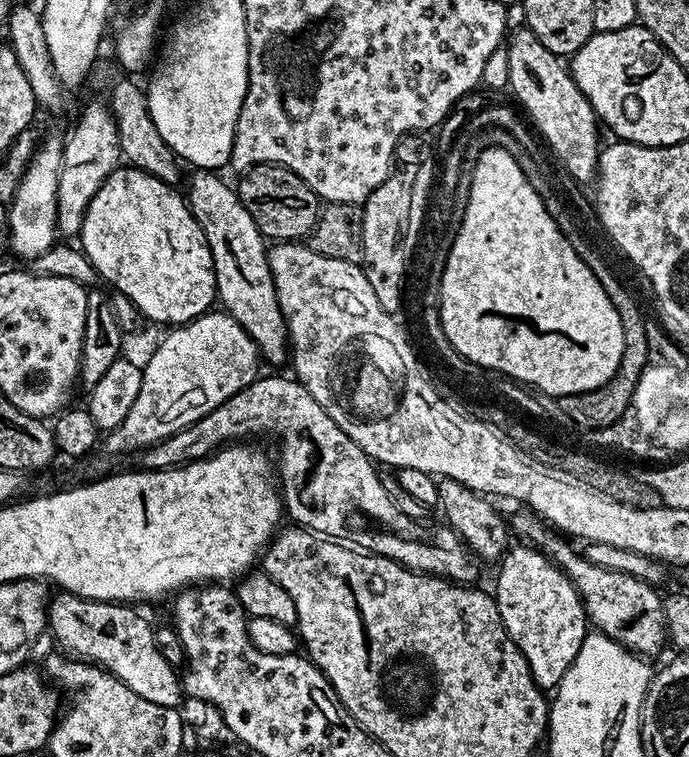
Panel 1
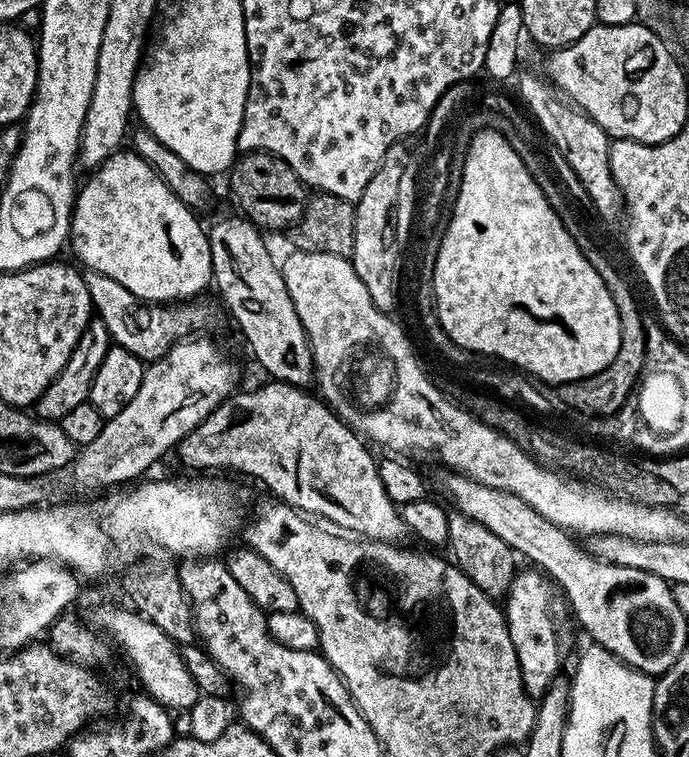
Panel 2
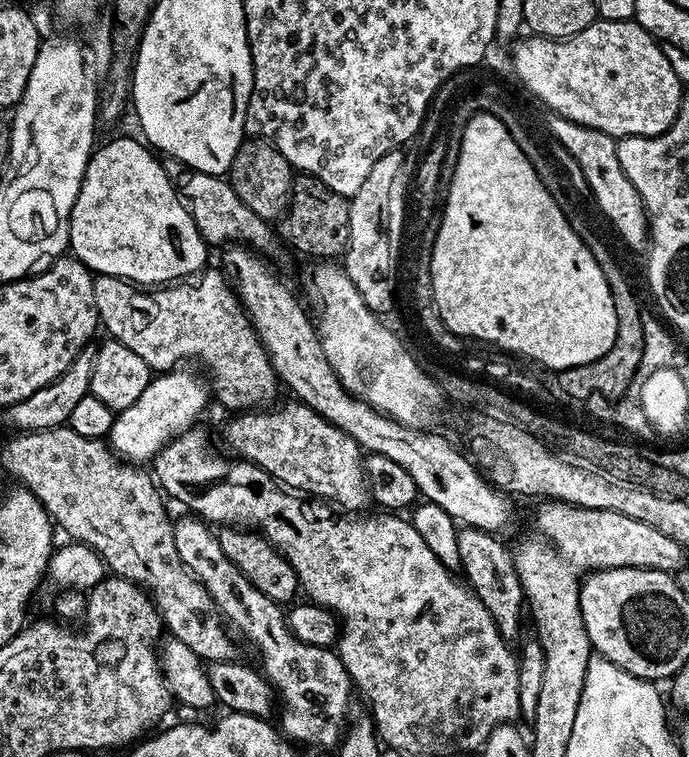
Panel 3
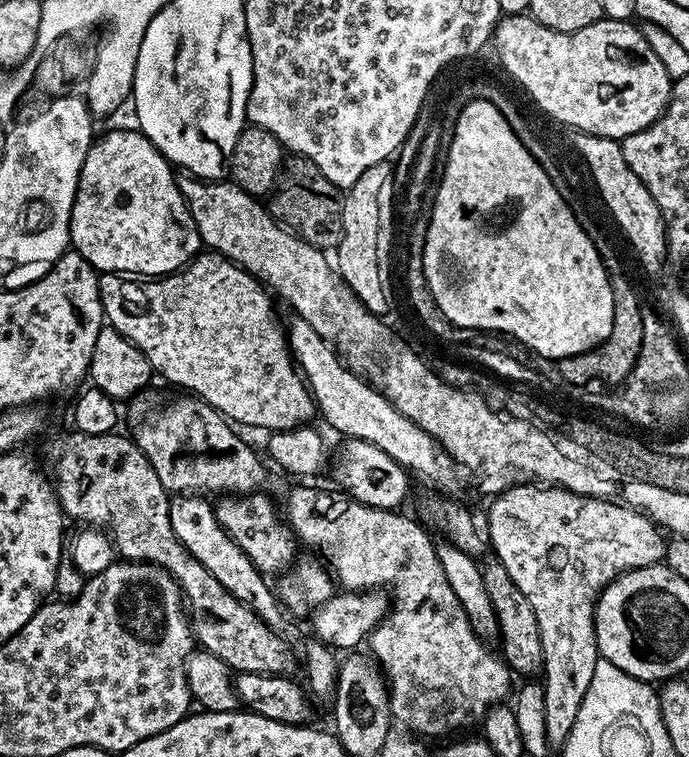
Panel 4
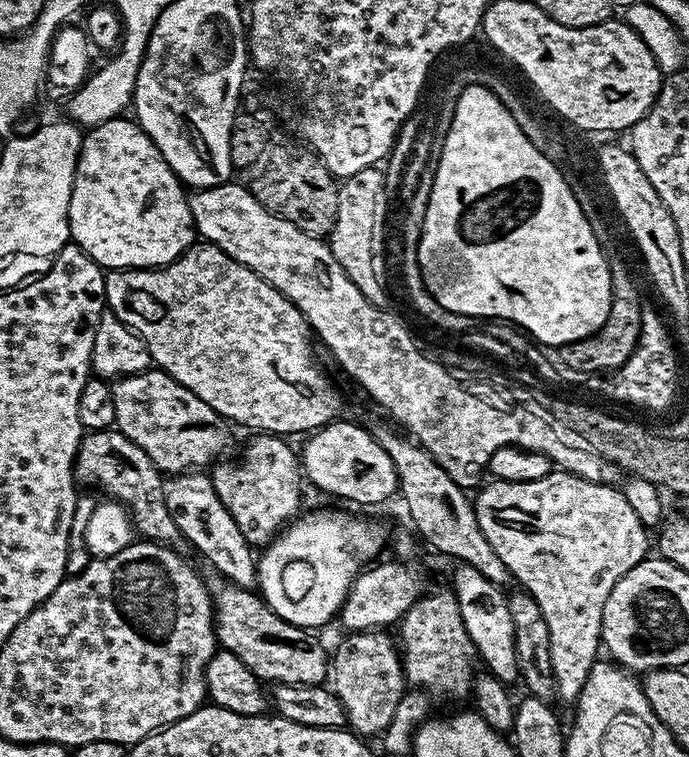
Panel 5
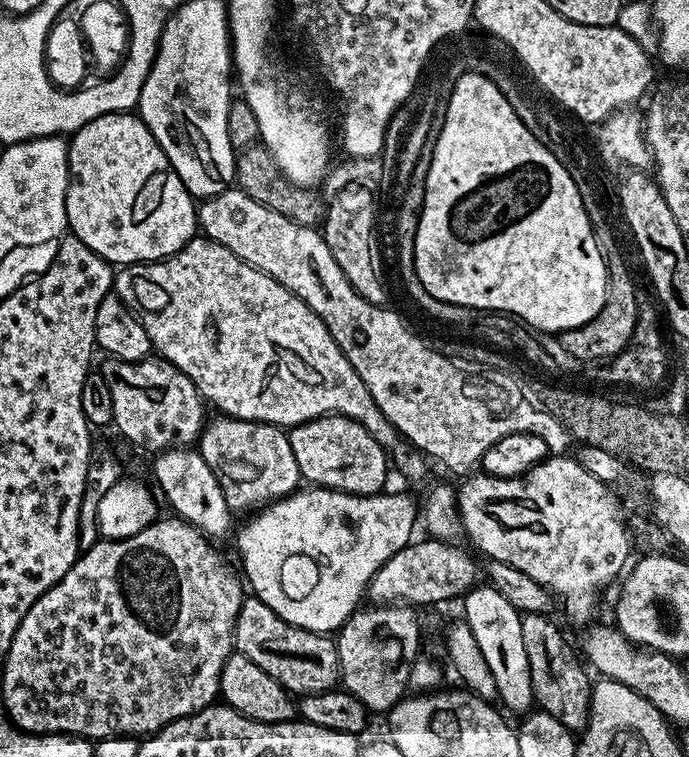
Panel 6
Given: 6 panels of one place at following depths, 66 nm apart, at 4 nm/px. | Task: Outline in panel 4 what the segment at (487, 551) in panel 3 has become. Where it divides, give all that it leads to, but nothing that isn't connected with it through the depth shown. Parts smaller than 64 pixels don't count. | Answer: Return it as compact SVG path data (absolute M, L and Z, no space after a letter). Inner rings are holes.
M499 562L491 563L484 564L482 571L486 592L490 596L490 603L497 618L498 641L500 640L500 646L504 650L502 659L517 677L539 677L544 671L544 655L542 654L542 638L538 630L538 618L534 618L534 609L530 607L526 594L522 594L514 578L506 574L506 566L502 566Z

